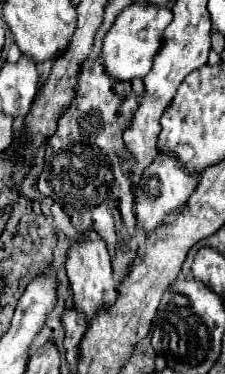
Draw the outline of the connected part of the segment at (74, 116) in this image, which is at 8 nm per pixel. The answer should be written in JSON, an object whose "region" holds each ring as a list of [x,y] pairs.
{"region":[[[100,57],[96,59],[88,59],[82,67],[82,73],[80,73],[80,83],[78,83],[78,93],[74,97],[74,101],[70,103],[70,107],[66,109],[66,113],[58,119],[58,129],[56,133],[50,137],[48,141],[48,147],[46,147],[46,161],[44,161],[44,169],[40,173],[40,179],[38,179],[38,191],[46,197],[52,197],[58,205],[62,203],[62,209],[68,213],[68,217],[72,219],[72,225],[82,233],[82,231],[96,231],[104,241],[106,241],[106,247],[108,247],[108,253],[112,257],[112,269],[114,269],[114,281],[118,285],[118,281],[122,277],[126,277],[126,265],[130,265],[130,257],[134,257],[134,249],[138,249],[138,243],[134,239],[134,223],[136,223],[136,217],[134,217],[134,195],[132,195],[132,189],[130,189],[130,161],[120,161],[120,155],[126,157],[126,149],[124,149],[124,141],[122,141],[122,133],[126,129],[126,125],[130,123],[130,117],[134,115],[134,109],[138,107],[138,97],[136,93],[132,91],[132,83],[130,81],[118,81],[118,79],[112,79],[106,69],[104,69],[104,63]]]}

